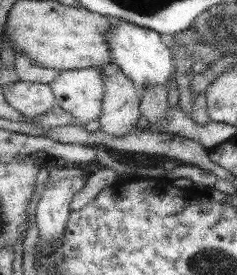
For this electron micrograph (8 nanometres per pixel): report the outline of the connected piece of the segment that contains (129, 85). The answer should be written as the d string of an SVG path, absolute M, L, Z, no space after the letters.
M115 63L104 69L104 75L100 129L111 136L122 137L134 129L143 115L141 89Z

